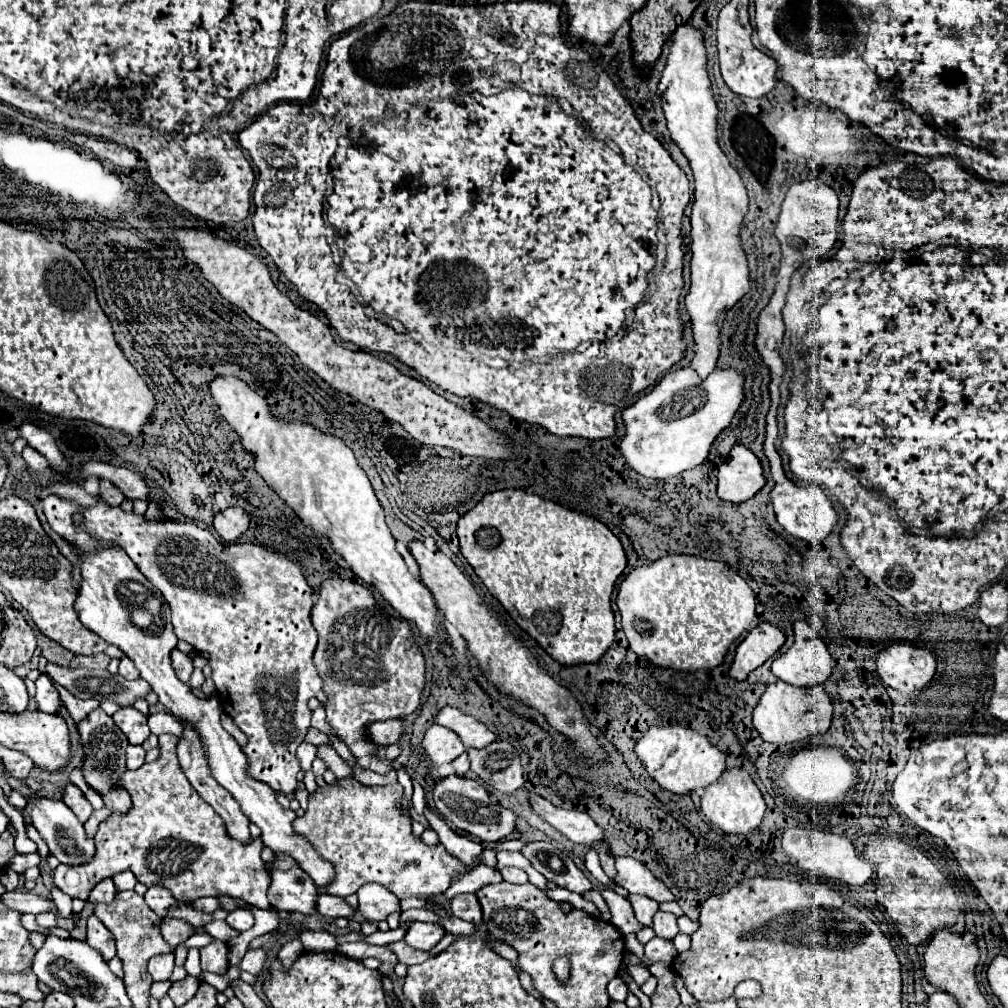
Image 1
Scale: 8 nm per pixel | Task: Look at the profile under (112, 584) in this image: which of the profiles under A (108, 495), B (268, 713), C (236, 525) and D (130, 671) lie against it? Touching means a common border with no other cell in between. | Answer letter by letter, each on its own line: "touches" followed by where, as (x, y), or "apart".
A: apart
B: touches (122, 549)
C: apart
D: touches (134, 663)

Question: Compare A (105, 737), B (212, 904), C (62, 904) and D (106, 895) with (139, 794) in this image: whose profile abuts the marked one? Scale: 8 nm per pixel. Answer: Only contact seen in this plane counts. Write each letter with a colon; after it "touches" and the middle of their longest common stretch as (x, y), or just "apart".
A: touches (123, 778)
B: touches (204, 896)
C: touches (63, 891)
D: touches (96, 884)

